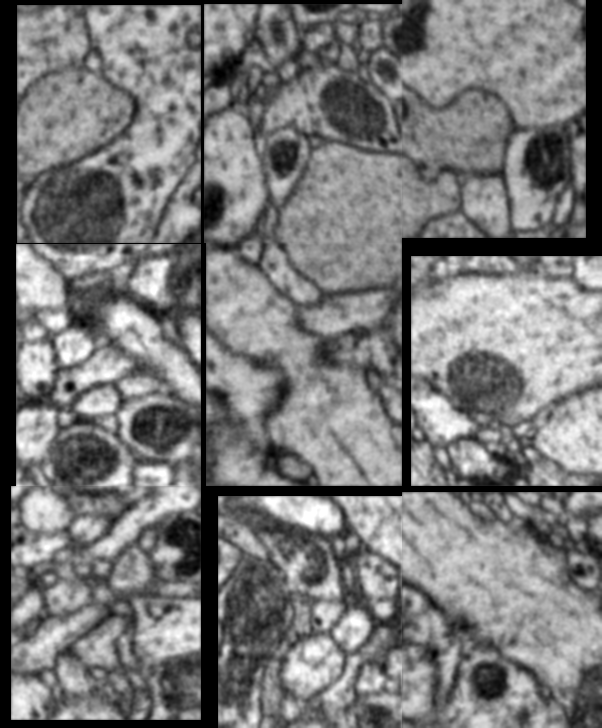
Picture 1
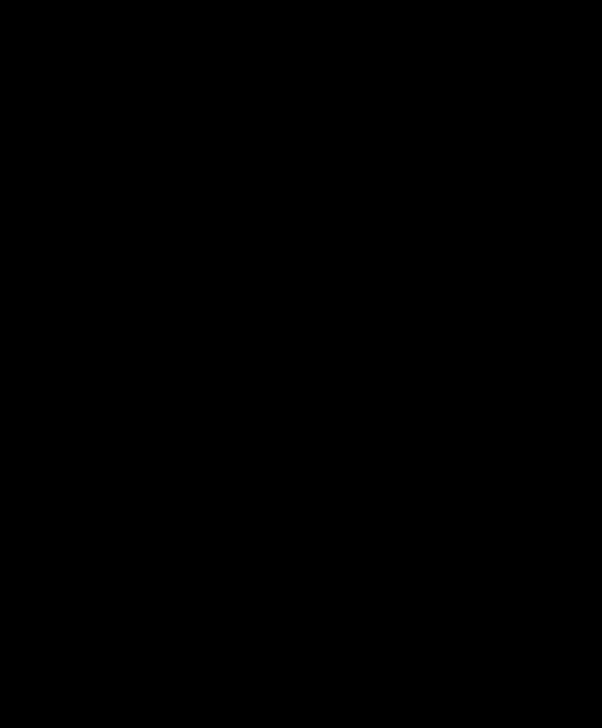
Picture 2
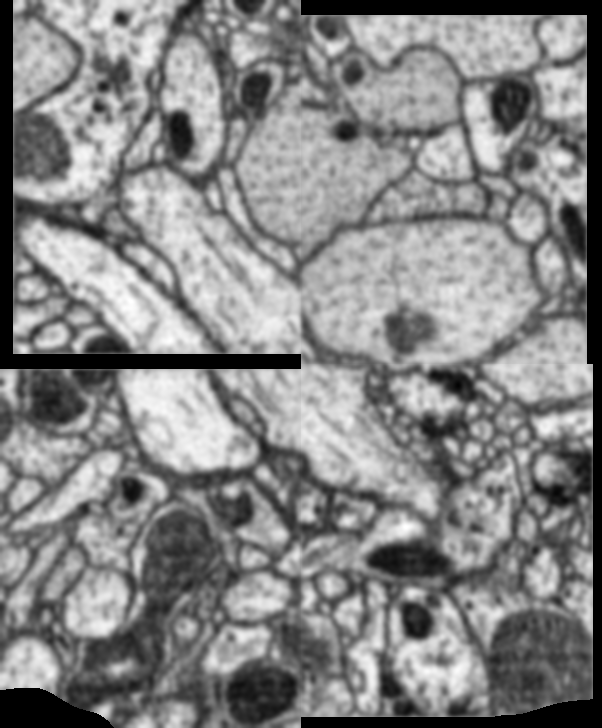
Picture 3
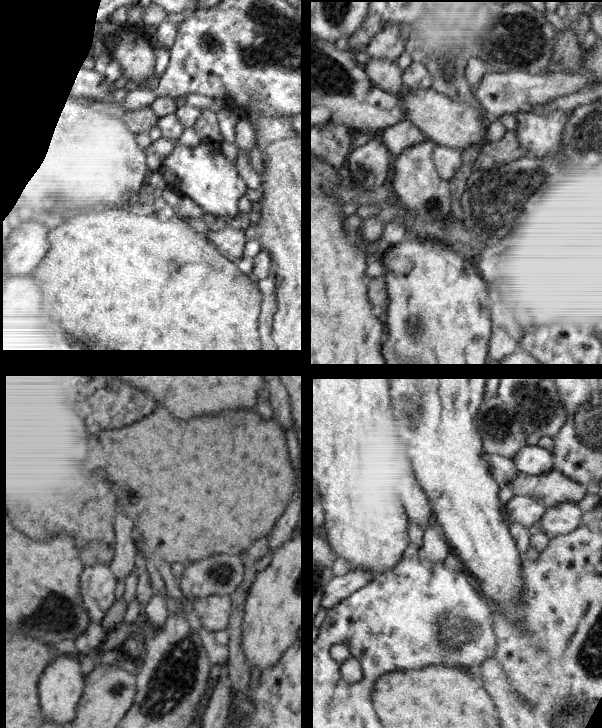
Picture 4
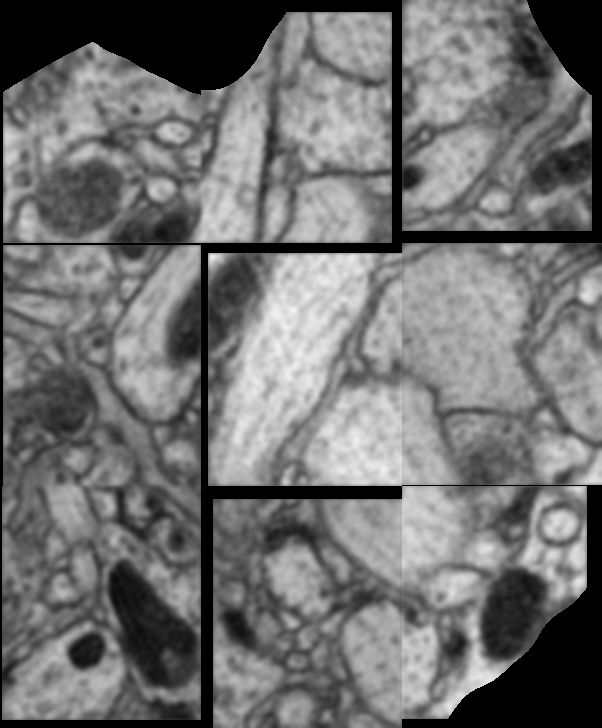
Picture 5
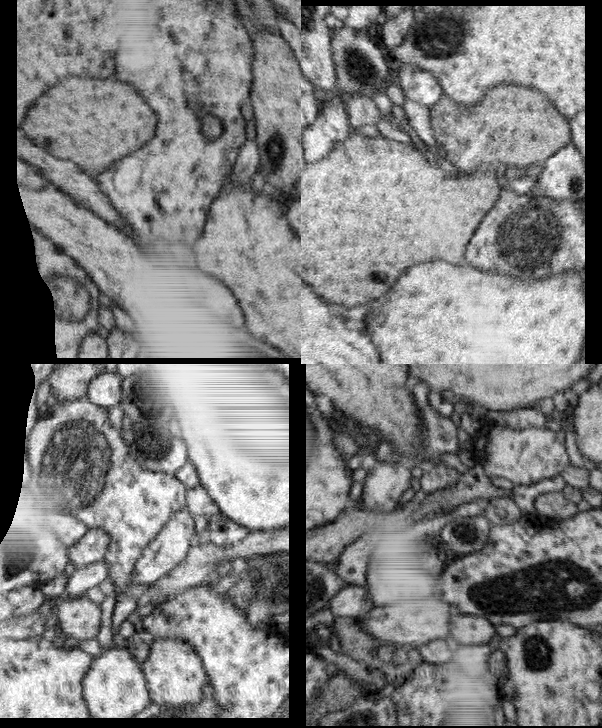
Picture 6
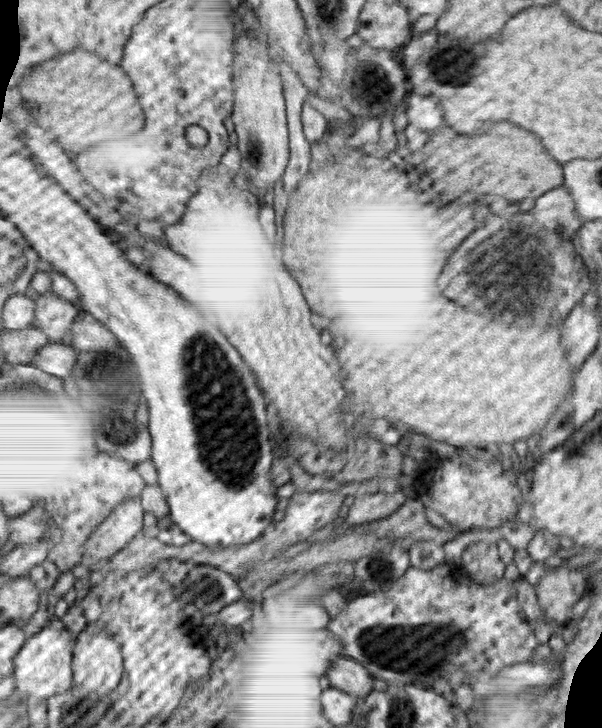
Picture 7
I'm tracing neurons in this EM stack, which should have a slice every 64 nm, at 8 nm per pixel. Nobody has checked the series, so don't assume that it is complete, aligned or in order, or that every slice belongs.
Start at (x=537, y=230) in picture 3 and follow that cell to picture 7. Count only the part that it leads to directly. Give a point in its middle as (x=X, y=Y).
(x=581, y=334)

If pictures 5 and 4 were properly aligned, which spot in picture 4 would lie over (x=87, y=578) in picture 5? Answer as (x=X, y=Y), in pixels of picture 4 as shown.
(x=374, y=64)

